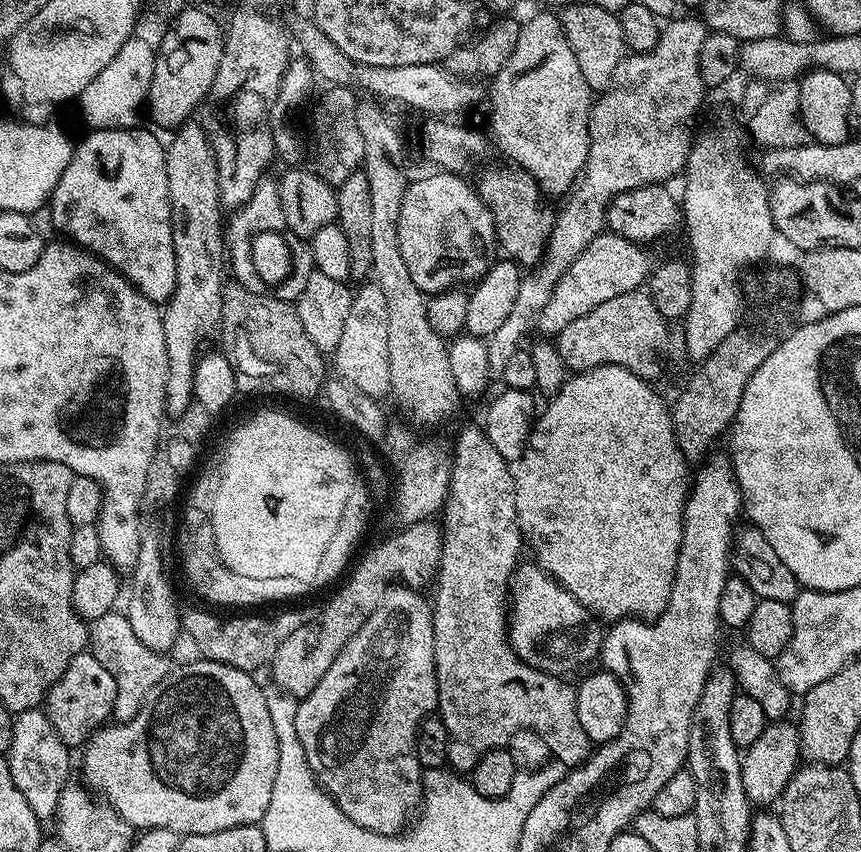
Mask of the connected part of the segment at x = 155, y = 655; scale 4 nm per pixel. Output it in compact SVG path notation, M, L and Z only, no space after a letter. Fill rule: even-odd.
M113 610L102 614L102 618L91 621L90 624L90 651L93 656L110 670L110 678L116 680L116 697L112 707L111 719L123 722L134 718L138 710L146 702L150 690L162 682L170 671L168 656L163 652L150 650L150 646L142 646L138 634L134 634L134 626L130 626L127 615L123 611Z

